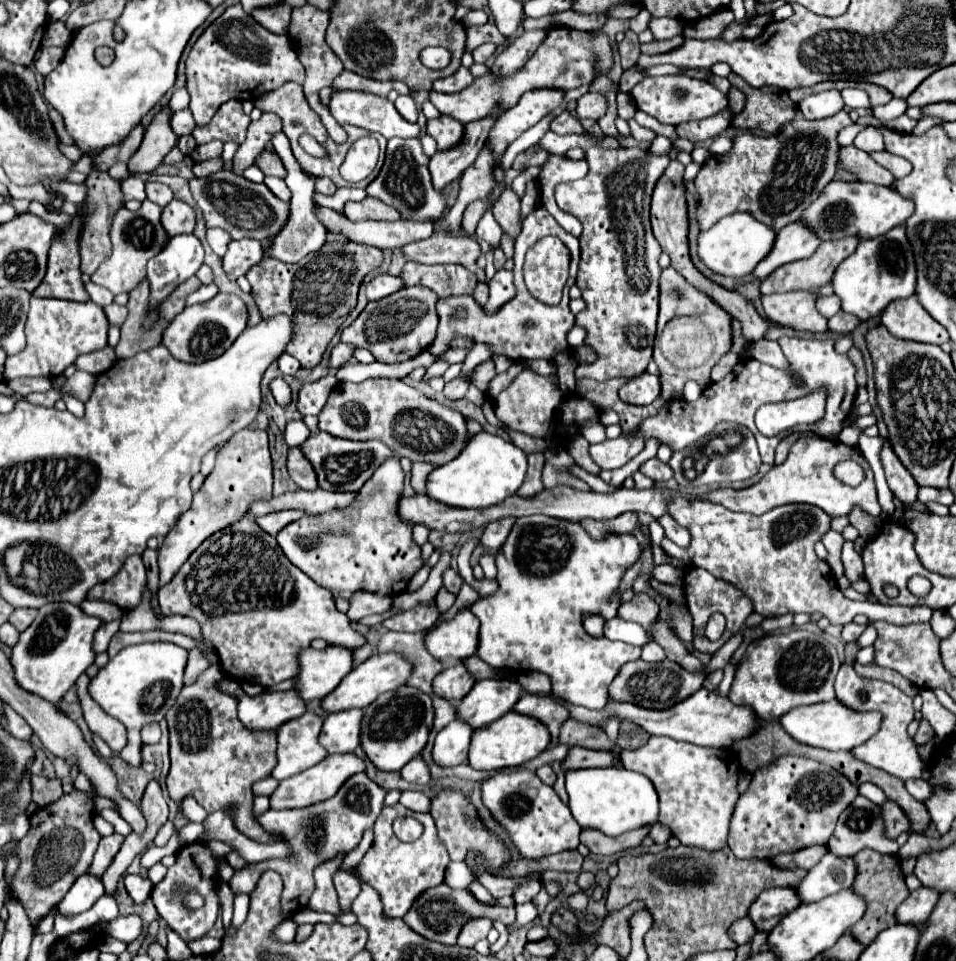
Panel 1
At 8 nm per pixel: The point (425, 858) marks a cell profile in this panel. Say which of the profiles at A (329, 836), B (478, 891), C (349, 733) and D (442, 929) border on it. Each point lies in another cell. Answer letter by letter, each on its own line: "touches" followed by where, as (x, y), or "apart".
A: touches (377, 817)
B: apart
C: apart
D: touches (418, 896)

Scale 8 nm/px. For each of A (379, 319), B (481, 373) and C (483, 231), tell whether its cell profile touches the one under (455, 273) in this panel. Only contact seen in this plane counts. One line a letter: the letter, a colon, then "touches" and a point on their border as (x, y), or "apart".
A: touches (425, 286)
B: apart
C: apart

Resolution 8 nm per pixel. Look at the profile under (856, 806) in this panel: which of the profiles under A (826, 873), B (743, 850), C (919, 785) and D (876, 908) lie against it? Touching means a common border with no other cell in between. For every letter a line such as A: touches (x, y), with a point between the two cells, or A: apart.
A: touches (839, 856)
B: touches (838, 818)
C: apart
D: touches (875, 850)

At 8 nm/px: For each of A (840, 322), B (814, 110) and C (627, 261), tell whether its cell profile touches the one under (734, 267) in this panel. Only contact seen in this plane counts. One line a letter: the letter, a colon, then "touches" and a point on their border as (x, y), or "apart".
A: apart
B: apart
C: apart

